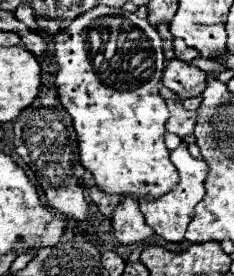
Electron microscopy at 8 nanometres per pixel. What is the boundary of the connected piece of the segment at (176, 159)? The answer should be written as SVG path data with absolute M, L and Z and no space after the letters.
M182 142L174 152L172 152L172 164L178 166L178 174L180 174L180 182L178 186L168 192L166 196L154 200L154 202L146 202L146 198L140 202L140 212L144 214L146 224L164 240L168 242L182 242L186 228L194 216L194 206L204 198L206 190L204 190L204 178L208 176L208 164L204 160L192 158L186 144Z

